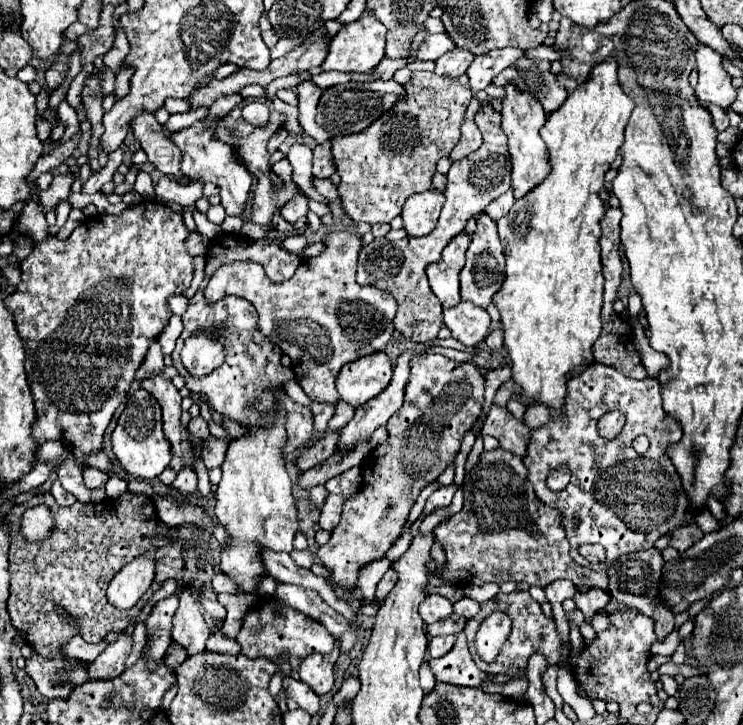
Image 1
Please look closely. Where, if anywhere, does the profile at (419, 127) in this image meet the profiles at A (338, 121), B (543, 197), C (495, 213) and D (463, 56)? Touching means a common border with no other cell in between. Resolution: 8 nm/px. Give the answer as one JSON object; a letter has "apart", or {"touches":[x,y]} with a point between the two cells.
{"A":{"touches":[376,119]},"B":"apart","C":"apart","D":{"touches":[440,75]}}

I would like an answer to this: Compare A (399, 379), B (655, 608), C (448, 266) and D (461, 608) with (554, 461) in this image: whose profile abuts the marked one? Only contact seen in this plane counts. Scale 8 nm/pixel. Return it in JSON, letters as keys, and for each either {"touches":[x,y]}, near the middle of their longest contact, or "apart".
{"A":"apart","B":{"touches":[627,554]},"C":"apart","D":"apart"}

